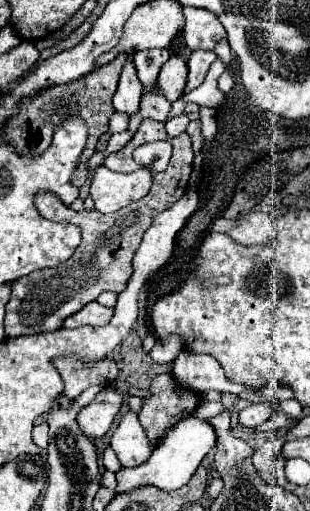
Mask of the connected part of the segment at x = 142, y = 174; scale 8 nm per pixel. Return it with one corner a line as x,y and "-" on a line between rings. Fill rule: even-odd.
98,167
90,183
90,197
96,211
110,213
120,207
130,205
132,201
142,199
152,187
150,169
142,167
134,173
116,173
108,167

